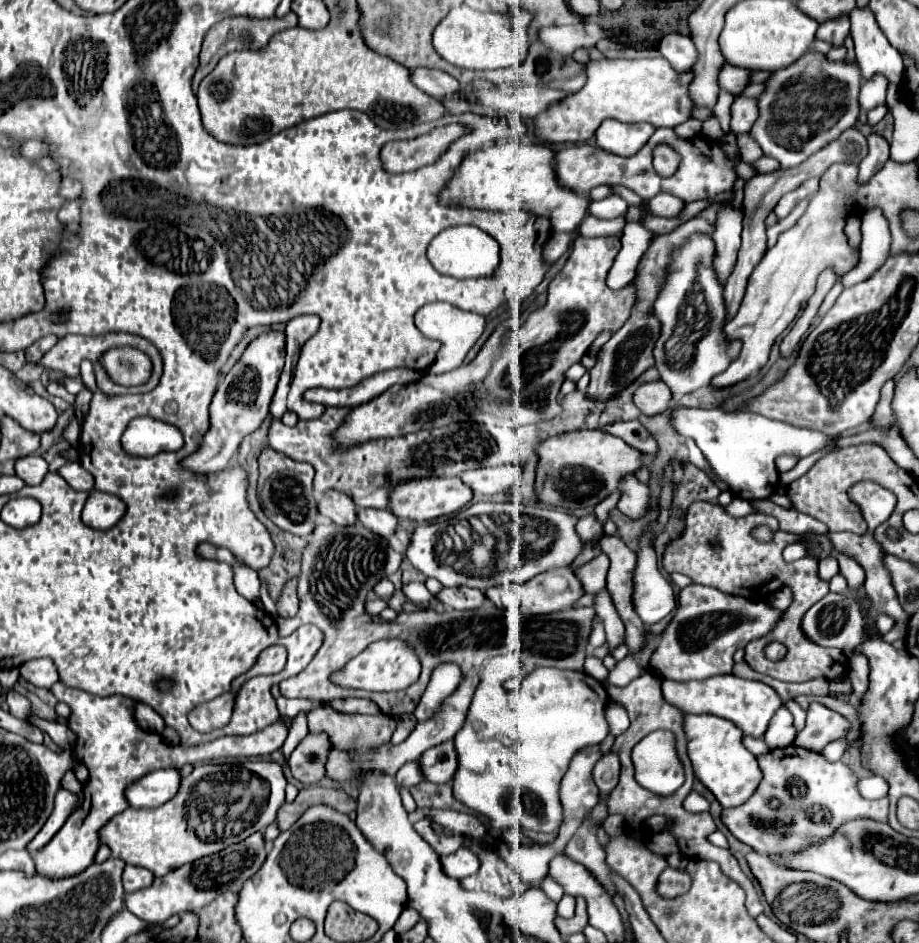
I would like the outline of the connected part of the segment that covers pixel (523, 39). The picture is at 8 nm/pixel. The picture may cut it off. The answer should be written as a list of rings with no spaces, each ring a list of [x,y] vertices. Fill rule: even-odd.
[[[458,5],[436,27],[434,47],[440,57],[462,69],[488,71],[488,69],[512,67],[520,63],[528,53],[530,41],[526,29],[532,17],[534,13],[528,9],[516,9],[514,15],[502,15],[502,13],[482,13],[470,9],[468,5]]]

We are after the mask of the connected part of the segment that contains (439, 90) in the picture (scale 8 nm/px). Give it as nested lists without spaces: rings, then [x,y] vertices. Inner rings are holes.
[[[412,69],[412,81],[428,95],[436,99],[450,99],[462,91],[462,85],[444,71],[436,69]]]

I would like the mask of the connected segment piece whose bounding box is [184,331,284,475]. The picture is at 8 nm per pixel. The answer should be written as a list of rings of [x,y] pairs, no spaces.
[[[270,331],[256,337],[248,345],[242,359],[232,367],[232,371],[220,383],[214,401],[210,405],[210,431],[206,433],[200,449],[194,455],[186,457],[184,461],[186,469],[206,475],[228,467],[240,441],[252,431],[256,431],[266,419],[274,389],[280,379],[282,365],[284,365],[284,333]]]

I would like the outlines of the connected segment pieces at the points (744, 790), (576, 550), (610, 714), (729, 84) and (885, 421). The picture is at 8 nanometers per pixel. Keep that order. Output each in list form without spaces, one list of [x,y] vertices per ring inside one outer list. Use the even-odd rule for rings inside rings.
[[[688,715],[684,727],[688,735],[688,755],[694,765],[694,775],[714,793],[722,807],[738,807],[746,803],[762,781],[762,771],[756,757],[742,745],[742,729],[714,715]]]
[[[474,503],[464,507],[460,513],[454,513],[450,517],[440,517],[434,523],[416,527],[412,535],[412,543],[406,549],[406,555],[410,563],[422,571],[426,577],[438,579],[444,587],[476,587],[476,589],[490,589],[492,585],[502,583],[526,583],[530,577],[536,577],[538,573],[544,573],[546,569],[554,567],[566,567],[570,565],[584,547],[584,541],[576,533],[576,521],[578,517],[568,515],[558,509],[542,507],[542,509],[518,509],[518,523],[520,523],[520,535],[508,535],[508,503]],[[482,533],[492,535],[492,547],[482,543]]]
[[[612,700],[609,701],[608,707],[606,707],[606,719],[610,723],[610,733],[614,737],[622,735],[630,727],[630,720],[626,710]]]
[[[724,65],[720,69],[720,75],[718,75],[718,85],[724,87],[726,91],[730,91],[732,95],[740,95],[744,91],[744,87],[750,83],[750,73],[748,69],[742,69],[742,67],[736,67],[736,65]]]
[[[886,383],[882,387],[882,399],[876,407],[876,413],[872,417],[872,421],[876,423],[876,427],[884,427],[884,425],[890,425],[892,423],[892,409],[890,409],[890,385]]]

